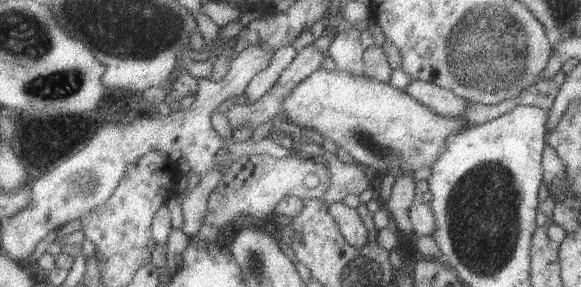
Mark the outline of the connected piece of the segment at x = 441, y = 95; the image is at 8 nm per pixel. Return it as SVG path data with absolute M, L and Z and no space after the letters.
M412 79L405 86L405 92L415 97L415 100L421 102L423 106L427 106L433 112L443 114L447 118L464 116L465 108L469 106L470 102L449 89L419 79Z

